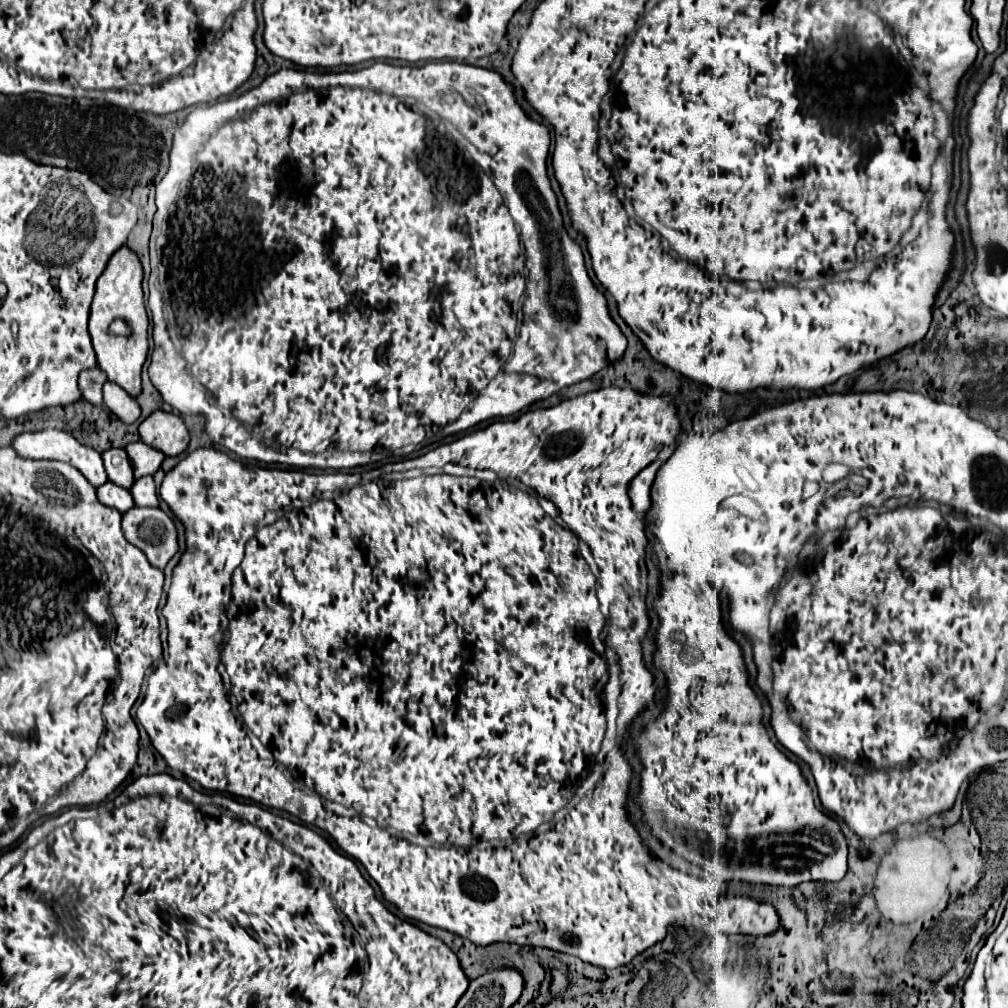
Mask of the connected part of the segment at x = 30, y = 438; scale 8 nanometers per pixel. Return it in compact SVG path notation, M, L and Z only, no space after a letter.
M41 430L41 432L25 432L15 436L11 448L23 458L35 460L59 460L77 468L95 488L99 488L105 480L105 468L101 462L101 454L79 444L71 434L61 430Z

